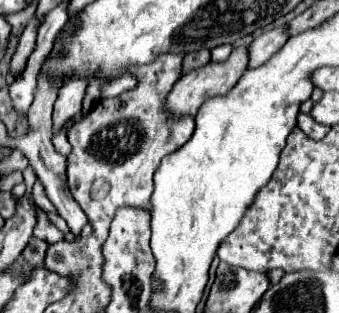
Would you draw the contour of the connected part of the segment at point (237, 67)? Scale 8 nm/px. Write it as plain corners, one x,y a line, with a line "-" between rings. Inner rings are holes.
240,46
240,48
234,48
232,54
228,56
228,60
224,62
208,62
204,68
196,68
188,74
184,74
172,88
172,92
168,94
168,100
166,100
166,108
172,110
174,114
190,114
190,116
196,116
196,112
200,110
200,106
216,96
216,94
224,94
228,92
228,88
232,88
232,84
236,84
236,80
240,80
240,76
246,72
248,68
248,62
250,62
250,52
248,52
248,46

